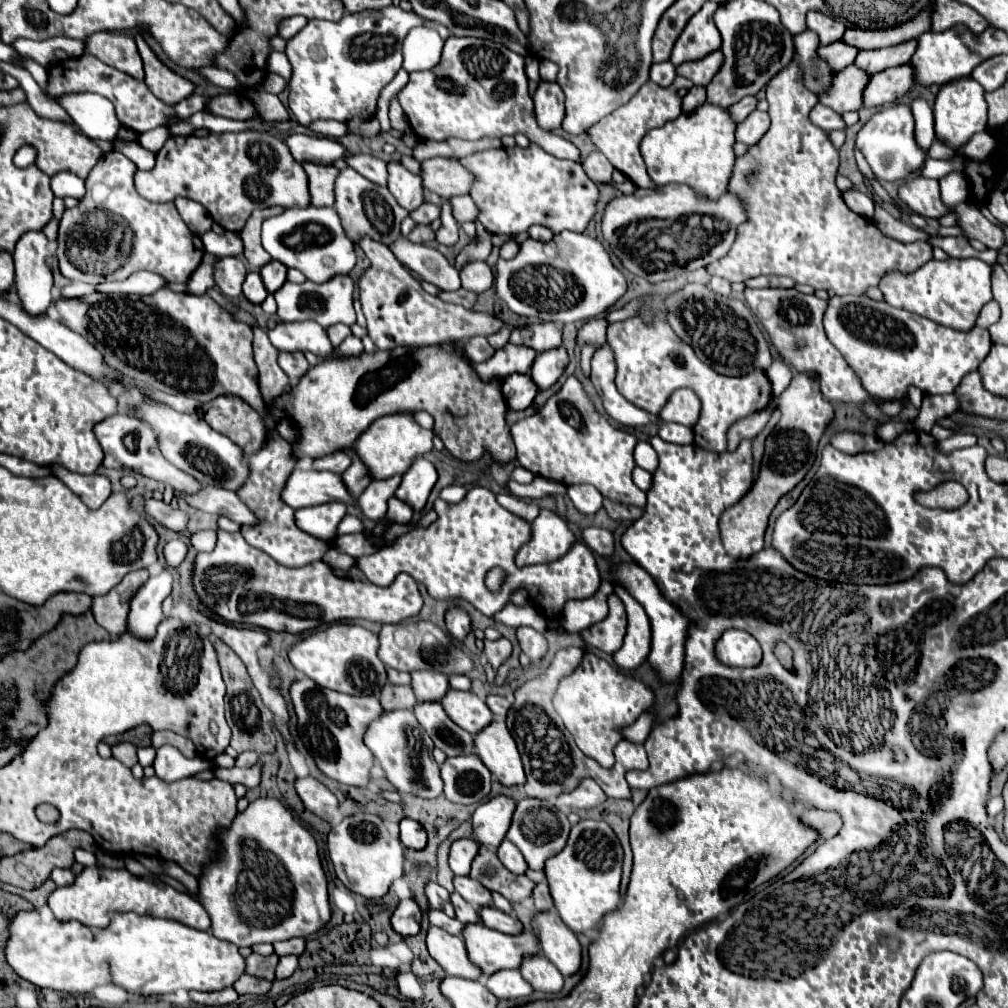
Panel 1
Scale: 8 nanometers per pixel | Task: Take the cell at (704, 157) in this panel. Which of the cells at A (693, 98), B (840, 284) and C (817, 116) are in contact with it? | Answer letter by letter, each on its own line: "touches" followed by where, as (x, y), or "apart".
A: touches (694, 110)
B: touches (731, 173)
C: apart

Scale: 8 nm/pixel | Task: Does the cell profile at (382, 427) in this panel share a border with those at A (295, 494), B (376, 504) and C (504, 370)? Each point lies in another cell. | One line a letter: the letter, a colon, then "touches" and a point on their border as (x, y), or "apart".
A: apart
B: touches (385, 478)
C: apart

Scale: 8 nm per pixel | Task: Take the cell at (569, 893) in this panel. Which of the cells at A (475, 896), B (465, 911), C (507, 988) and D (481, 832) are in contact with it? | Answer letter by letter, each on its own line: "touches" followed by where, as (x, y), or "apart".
A: apart
B: apart
C: apart
D: apart

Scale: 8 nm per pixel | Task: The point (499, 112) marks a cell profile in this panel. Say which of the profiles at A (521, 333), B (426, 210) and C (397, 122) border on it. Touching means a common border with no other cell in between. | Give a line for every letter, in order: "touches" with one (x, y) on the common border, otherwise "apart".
A: apart
B: apart
C: touches (404, 113)

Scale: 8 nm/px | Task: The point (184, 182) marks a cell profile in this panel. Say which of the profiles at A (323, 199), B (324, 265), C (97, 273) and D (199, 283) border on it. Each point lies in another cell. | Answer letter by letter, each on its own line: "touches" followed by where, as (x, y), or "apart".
A: touches (308, 182)
B: touches (295, 207)
C: touches (144, 196)
D: apart

